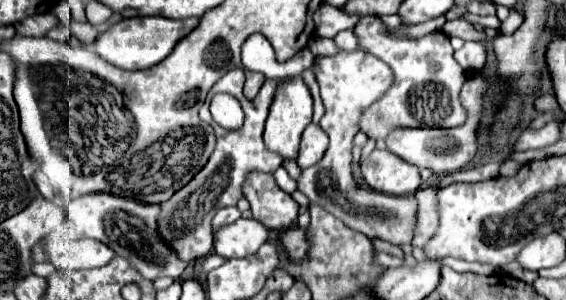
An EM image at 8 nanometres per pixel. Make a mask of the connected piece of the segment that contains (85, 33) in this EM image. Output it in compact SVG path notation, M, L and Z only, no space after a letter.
M72 20L72 34L74 34L78 40L84 40L86 48L90 48L90 46L92 46L92 40L96 40L96 36L98 36L98 32L94 30L94 26L92 26L90 22L78 24L76 20Z

